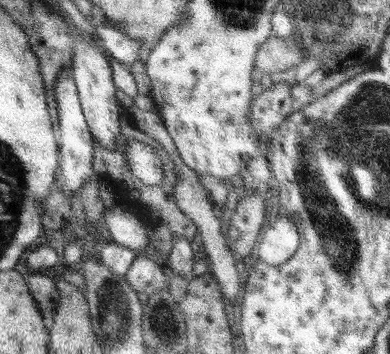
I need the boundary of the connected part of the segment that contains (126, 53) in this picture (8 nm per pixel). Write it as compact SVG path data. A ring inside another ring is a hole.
M107 26L96 28L96 35L102 40L102 45L110 55L124 65L131 66L139 60L141 40L133 40L117 30L109 30Z

